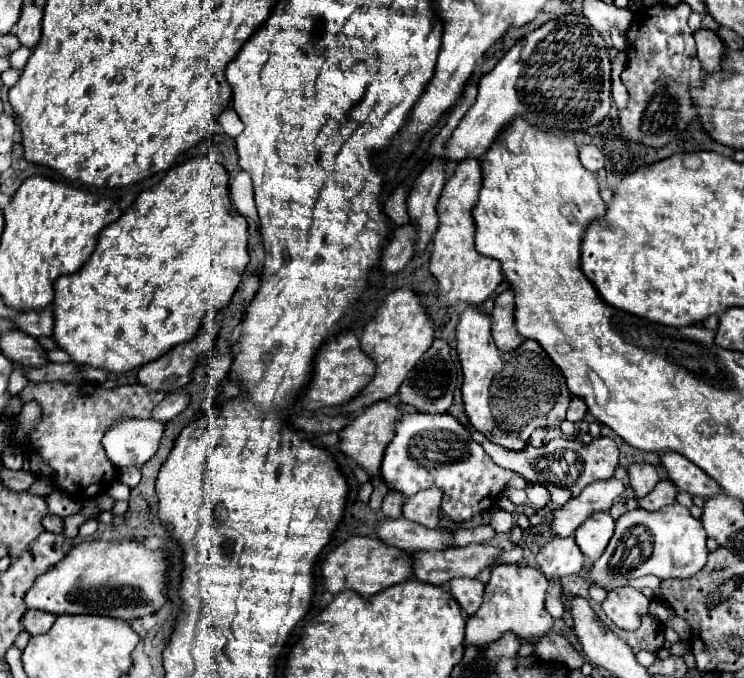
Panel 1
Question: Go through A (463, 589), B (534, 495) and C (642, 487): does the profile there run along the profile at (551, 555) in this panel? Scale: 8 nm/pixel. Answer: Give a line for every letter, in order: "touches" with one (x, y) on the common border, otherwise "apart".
A: apart
B: apart
C: apart

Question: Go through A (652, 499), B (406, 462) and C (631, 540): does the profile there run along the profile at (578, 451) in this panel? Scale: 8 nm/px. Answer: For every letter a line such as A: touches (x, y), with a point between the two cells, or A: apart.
A: apart
B: touches (500, 465)
C: apart

